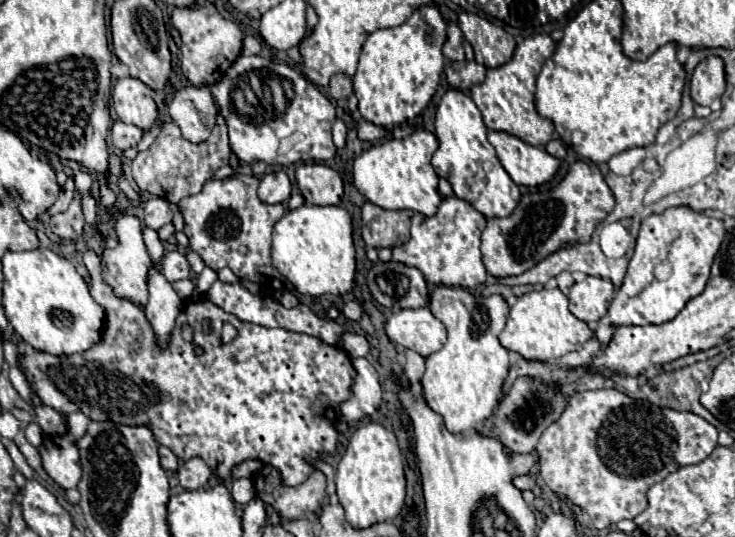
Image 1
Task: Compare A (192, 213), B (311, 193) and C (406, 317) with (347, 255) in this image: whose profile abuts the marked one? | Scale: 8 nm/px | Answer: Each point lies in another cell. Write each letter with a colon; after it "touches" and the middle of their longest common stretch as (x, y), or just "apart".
A: touches (271, 259)
B: touches (322, 205)
C: apart

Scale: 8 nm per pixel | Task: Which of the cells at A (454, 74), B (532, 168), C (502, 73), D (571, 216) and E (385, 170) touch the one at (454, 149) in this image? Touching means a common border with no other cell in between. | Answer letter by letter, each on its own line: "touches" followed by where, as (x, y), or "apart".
A: touches (459, 90)
B: touches (501, 162)
C: touches (480, 111)
D: touches (510, 214)
E: touches (433, 153)

